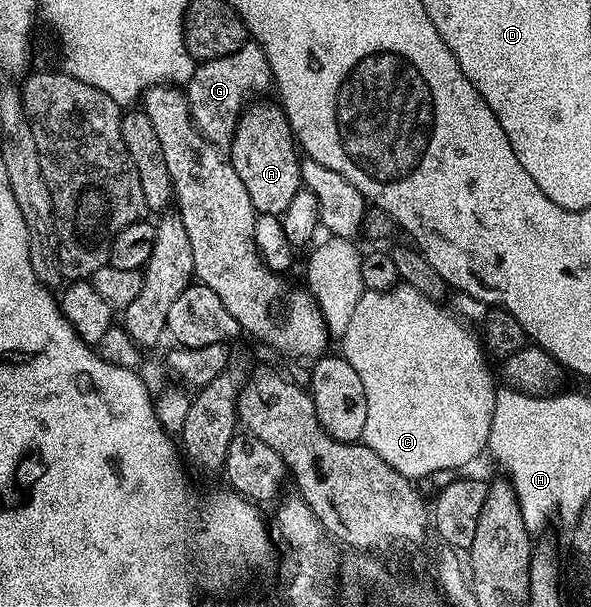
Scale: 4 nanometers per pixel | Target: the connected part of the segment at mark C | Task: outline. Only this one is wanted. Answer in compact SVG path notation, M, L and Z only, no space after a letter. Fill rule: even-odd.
M398 284L392 290L368 290L364 291L360 297L359 304L356 305L355 312L352 313L351 320L348 321L347 330L339 338L341 343L340 353L349 361L353 374L357 382L361 385L361 394L365 397L365 411L363 417L363 432L361 438L371 452L376 452L382 460L387 460L395 472L399 472L405 478L418 480L425 478L428 474L437 474L440 470L457 470L460 466L465 466L468 462L476 460L480 454L486 453L489 444L489 433L491 432L491 416L495 412L495 396L498 387L493 386L493 374L489 371L489 366L485 363L487 359L486 351L482 343L452 314L449 310L441 307L442 303L435 298L429 298L425 293L419 292L411 286Z

